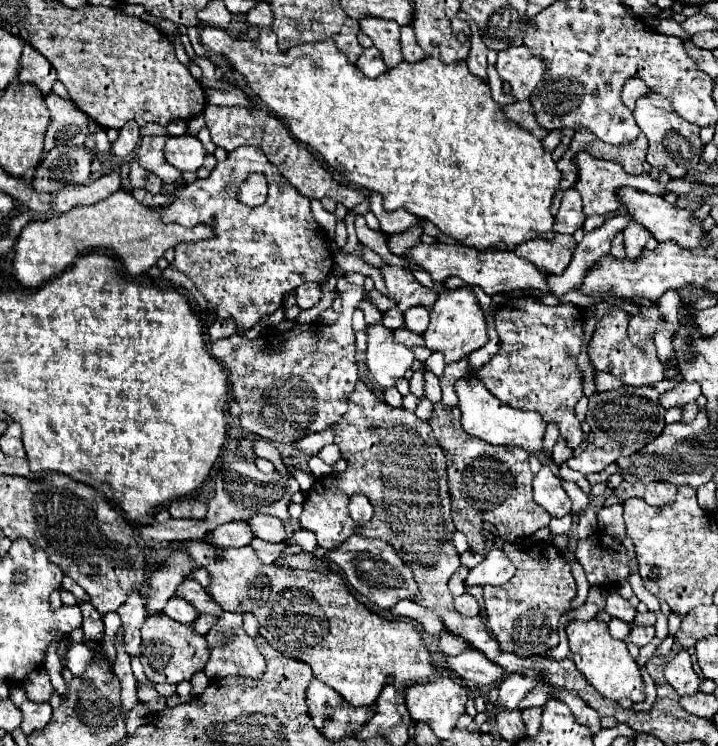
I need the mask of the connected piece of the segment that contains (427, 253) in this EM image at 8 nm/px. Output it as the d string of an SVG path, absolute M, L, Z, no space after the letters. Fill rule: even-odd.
M433 243L433 245L415 245L413 249L409 249L409 253L403 257L409 267L405 267L409 273L413 273L413 269L423 269L431 275L433 281L447 281L449 277L459 277L463 279L467 285L479 285L487 295L495 295L495 293L505 293L505 291L513 291L513 289L541 289L545 293L549 293L549 287L545 283L547 273L539 271L531 261L525 261L523 257L517 257L513 251L477 251L473 247L465 247L465 245L445 245L445 243Z

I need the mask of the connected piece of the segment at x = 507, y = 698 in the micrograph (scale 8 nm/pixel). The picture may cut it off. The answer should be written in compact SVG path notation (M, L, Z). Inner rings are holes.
M511 673L499 685L499 705L495 709L515 709L521 699L527 697L537 685L545 685L545 681L537 681L537 677L521 677L521 673Z

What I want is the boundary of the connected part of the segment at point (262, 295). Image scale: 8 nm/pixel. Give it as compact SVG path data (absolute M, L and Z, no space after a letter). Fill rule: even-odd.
M243 145L241 149L235 149L227 155L225 161L217 163L207 179L181 185L177 199L159 207L159 211L164 223L179 223L183 226L196 226L200 223L213 229L213 237L209 239L177 245L171 267L195 283L197 291L207 301L207 313L213 319L233 319L237 323L237 333L249 331L263 317L281 309L283 295L287 291L295 291L305 281L323 281L333 269L333 253L329 249L329 241L323 233L319 233L319 227L309 209L309 199L301 197L301 193L297 193L297 189L281 177L279 169L257 147ZM251 173L263 173L267 177L267 201L261 207L243 205L233 195L233 183L243 183Z

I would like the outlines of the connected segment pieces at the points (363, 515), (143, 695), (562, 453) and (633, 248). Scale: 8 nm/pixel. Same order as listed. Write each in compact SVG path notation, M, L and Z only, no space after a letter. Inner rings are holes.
M353 495L351 497L353 501L349 503L349 511L351 511L351 517L357 517L357 521L363 521L367 523L371 517L373 517L373 507L369 503L369 499L365 495Z
M139 685L137 697L140 702L146 704L152 711L161 711L166 706L166 698L161 697L154 687Z
M559 437L559 441L557 441L557 445L553 447L553 463L559 467L559 465L563 465L563 463L567 463L569 461L569 457L571 457L571 453L573 453L573 449Z
M633 221L625 227L623 235L625 235L625 251L627 251L627 257L631 261L641 257L641 253L645 249L655 249L657 247L657 241L651 237L651 233L645 227L641 227Z

